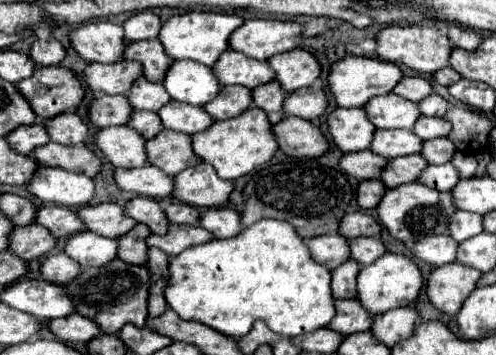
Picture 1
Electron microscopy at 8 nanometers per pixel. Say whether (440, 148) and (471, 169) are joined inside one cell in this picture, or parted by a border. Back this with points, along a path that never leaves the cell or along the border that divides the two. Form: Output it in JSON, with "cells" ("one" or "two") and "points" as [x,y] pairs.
{"cells":"two","points":[[451,162],[452,158],[454,157],[454,154],[458,150]]}

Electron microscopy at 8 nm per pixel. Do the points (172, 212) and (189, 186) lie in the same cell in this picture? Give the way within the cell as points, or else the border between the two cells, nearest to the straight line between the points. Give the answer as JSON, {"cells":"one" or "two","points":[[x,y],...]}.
{"cells":"two","points":[[182,202],[192,205],[193,207],[200,208],[202,210]]}

